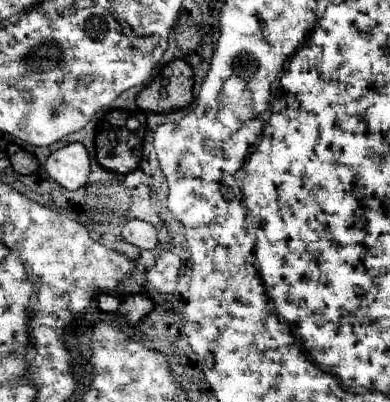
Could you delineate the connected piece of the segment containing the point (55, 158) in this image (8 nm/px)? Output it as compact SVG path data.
M73 142L55 150L45 162L47 174L67 190L77 190L87 184L91 162L83 144Z

